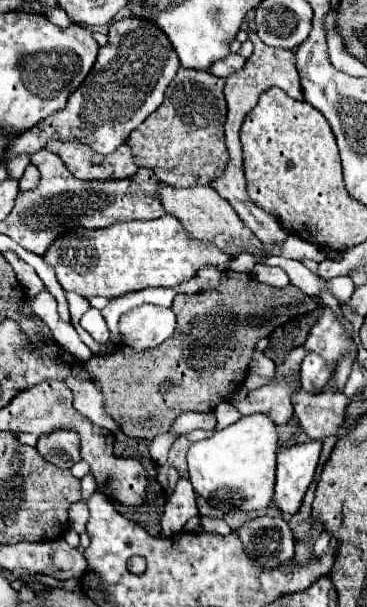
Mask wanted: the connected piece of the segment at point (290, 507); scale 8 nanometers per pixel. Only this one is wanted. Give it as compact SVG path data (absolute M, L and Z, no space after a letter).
M307 441L279 451L273 505L283 515L291 517L299 511L301 501L313 481L319 453L321 441Z

